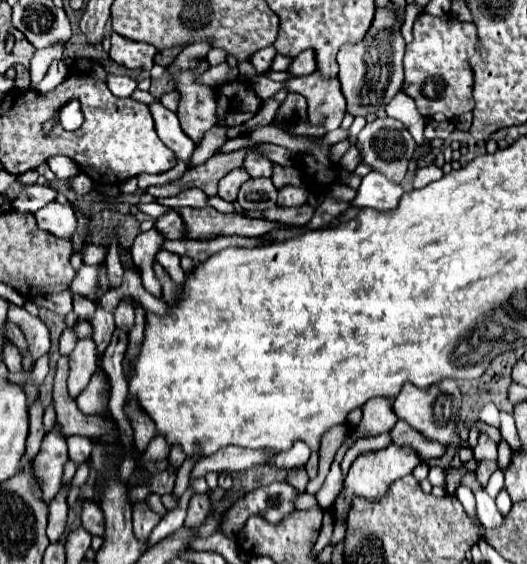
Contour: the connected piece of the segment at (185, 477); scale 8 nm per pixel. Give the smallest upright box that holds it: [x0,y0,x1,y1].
[174,456,198,498]

